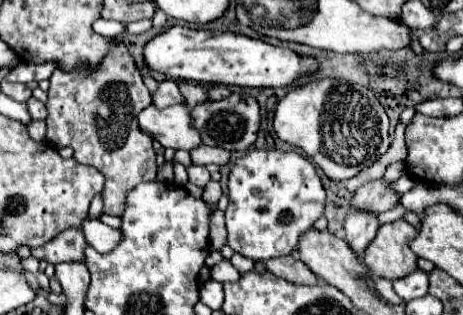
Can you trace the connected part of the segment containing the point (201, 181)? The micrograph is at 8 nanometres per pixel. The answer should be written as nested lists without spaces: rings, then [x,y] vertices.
[[[188,165],[186,171],[188,171],[188,179],[190,179],[190,183],[194,183],[194,185],[198,185],[198,187],[204,187],[204,185],[210,181],[210,173],[206,171],[206,167]]]

